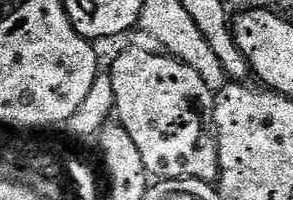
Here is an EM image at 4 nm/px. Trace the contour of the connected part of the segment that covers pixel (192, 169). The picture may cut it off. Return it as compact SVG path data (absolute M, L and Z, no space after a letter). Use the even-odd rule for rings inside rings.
M130 47L127 51L122 51L114 59L114 64L108 68L108 74L112 81L112 93L114 94L114 109L116 112L117 122L122 124L124 129L128 129L128 134L132 137L132 142L136 144L136 149L140 149L140 157L146 166L147 176L153 177L155 180L164 179L199 179L208 184L213 184L218 177L218 137L214 133L214 97L215 92L208 89L208 85L204 85L204 77L200 77L200 73L196 73L196 69L192 69L186 63L181 63L175 59L173 55L163 53L161 50L145 51L142 47Z

